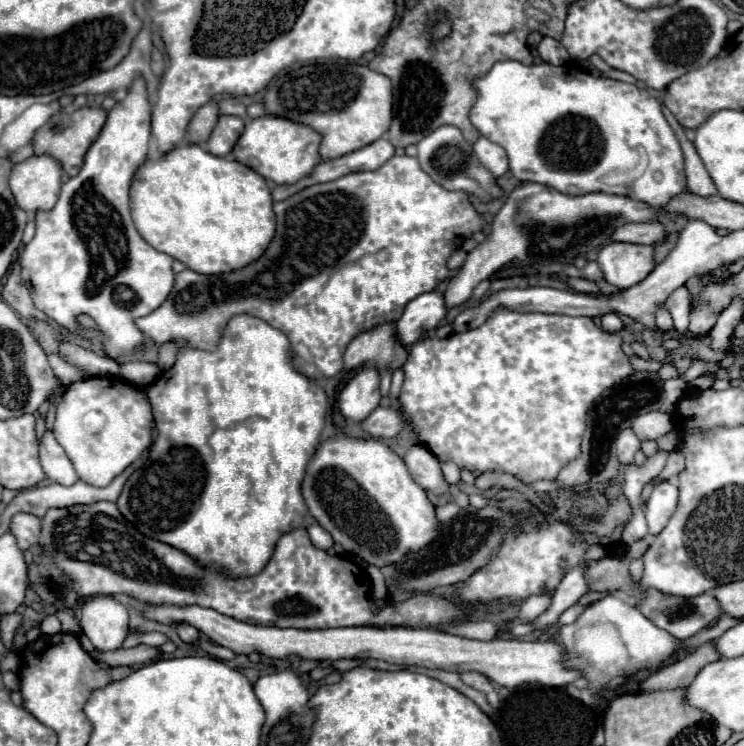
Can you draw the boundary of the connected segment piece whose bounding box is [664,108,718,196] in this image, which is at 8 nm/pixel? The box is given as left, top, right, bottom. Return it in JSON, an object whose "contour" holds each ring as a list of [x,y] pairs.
{"contour":[[[664,108],[664,112],[666,112],[666,118],[668,118],[668,122],[672,124],[672,128],[676,130],[676,134],[678,134],[678,140],[680,140],[680,144],[682,144],[682,150],[684,150],[684,162],[686,162],[686,178],[688,178],[688,190],[692,192],[692,194],[698,194],[698,196],[714,196],[714,194],[718,194],[718,190],[716,190],[716,186],[714,186],[714,182],[712,182],[712,178],[710,178],[710,174],[706,172],[706,168],[704,168],[704,164],[702,164],[702,160],[700,160],[700,156],[696,154],[696,148],[694,148],[694,144],[686,138],[686,134],[684,134],[684,128],[674,120],[674,116]]]}

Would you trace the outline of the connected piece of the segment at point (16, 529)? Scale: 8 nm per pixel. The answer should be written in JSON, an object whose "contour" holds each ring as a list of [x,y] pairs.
{"contour":[[[16,514],[12,518],[10,532],[16,536],[18,546],[22,550],[28,550],[28,548],[32,548],[38,542],[38,536],[42,534],[40,518],[36,518],[32,514]]]}

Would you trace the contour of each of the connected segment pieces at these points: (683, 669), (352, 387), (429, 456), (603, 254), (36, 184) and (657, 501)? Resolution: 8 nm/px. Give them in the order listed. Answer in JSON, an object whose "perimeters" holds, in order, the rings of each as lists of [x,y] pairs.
{"perimeters":[[[[712,642],[702,644],[698,650],[650,674],[644,682],[640,682],[640,692],[648,694],[648,692],[668,692],[676,688],[686,688],[694,680],[698,670],[716,660],[720,660],[720,654],[716,652],[714,644]]],[[[362,368],[340,392],[338,408],[346,420],[362,422],[380,402],[380,374],[376,368]]],[[[416,444],[408,450],[408,454],[404,456],[404,462],[408,466],[410,476],[414,478],[414,482],[418,486],[422,486],[428,492],[434,492],[438,496],[446,494],[450,490],[448,482],[444,480],[440,462],[436,460],[436,456],[424,448],[422,444]]],[[[612,242],[598,252],[598,264],[606,282],[616,288],[630,288],[654,270],[654,248],[644,244]]],[[[32,156],[12,168],[10,190],[18,208],[36,214],[54,208],[60,194],[62,168],[50,156]]],[[[662,482],[652,490],[650,500],[646,502],[646,520],[650,534],[658,534],[666,526],[666,522],[676,510],[676,504],[678,488],[672,482]]]]}

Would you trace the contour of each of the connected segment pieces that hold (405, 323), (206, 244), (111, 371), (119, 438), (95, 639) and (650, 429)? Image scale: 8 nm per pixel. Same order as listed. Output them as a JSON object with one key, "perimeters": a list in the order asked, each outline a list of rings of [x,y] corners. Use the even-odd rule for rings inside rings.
{"perimeters":[[[[428,292],[422,296],[416,296],[406,304],[402,316],[394,324],[394,332],[398,332],[398,340],[402,340],[402,346],[418,342],[426,332],[432,332],[448,314],[448,308],[444,304],[442,294]]],[[[194,144],[178,146],[154,162],[146,160],[134,178],[130,202],[134,224],[150,246],[170,254],[186,268],[206,276],[232,272],[234,268],[252,264],[258,260],[258,256],[262,256],[262,252],[266,252],[270,240],[274,238],[276,220],[272,210],[272,194],[266,180],[252,168],[246,168],[232,158],[218,158]]],[[[72,342],[60,344],[60,356],[62,356],[62,360],[86,370],[92,376],[118,376],[120,374],[120,364],[116,360],[112,360],[108,356],[100,356],[100,354],[86,350]]],[[[84,378],[66,388],[56,406],[52,432],[72,460],[78,476],[90,486],[104,488],[152,444],[152,406],[142,388],[136,388],[120,378]],[[88,410],[98,410],[106,416],[106,426],[94,436],[88,436],[82,428],[82,416]]],[[[94,596],[84,602],[80,610],[82,632],[100,652],[122,648],[128,636],[128,612],[110,596]]],[[[648,412],[644,416],[638,416],[632,424],[632,430],[640,440],[658,440],[670,432],[674,432],[672,416],[666,412]]]]}

